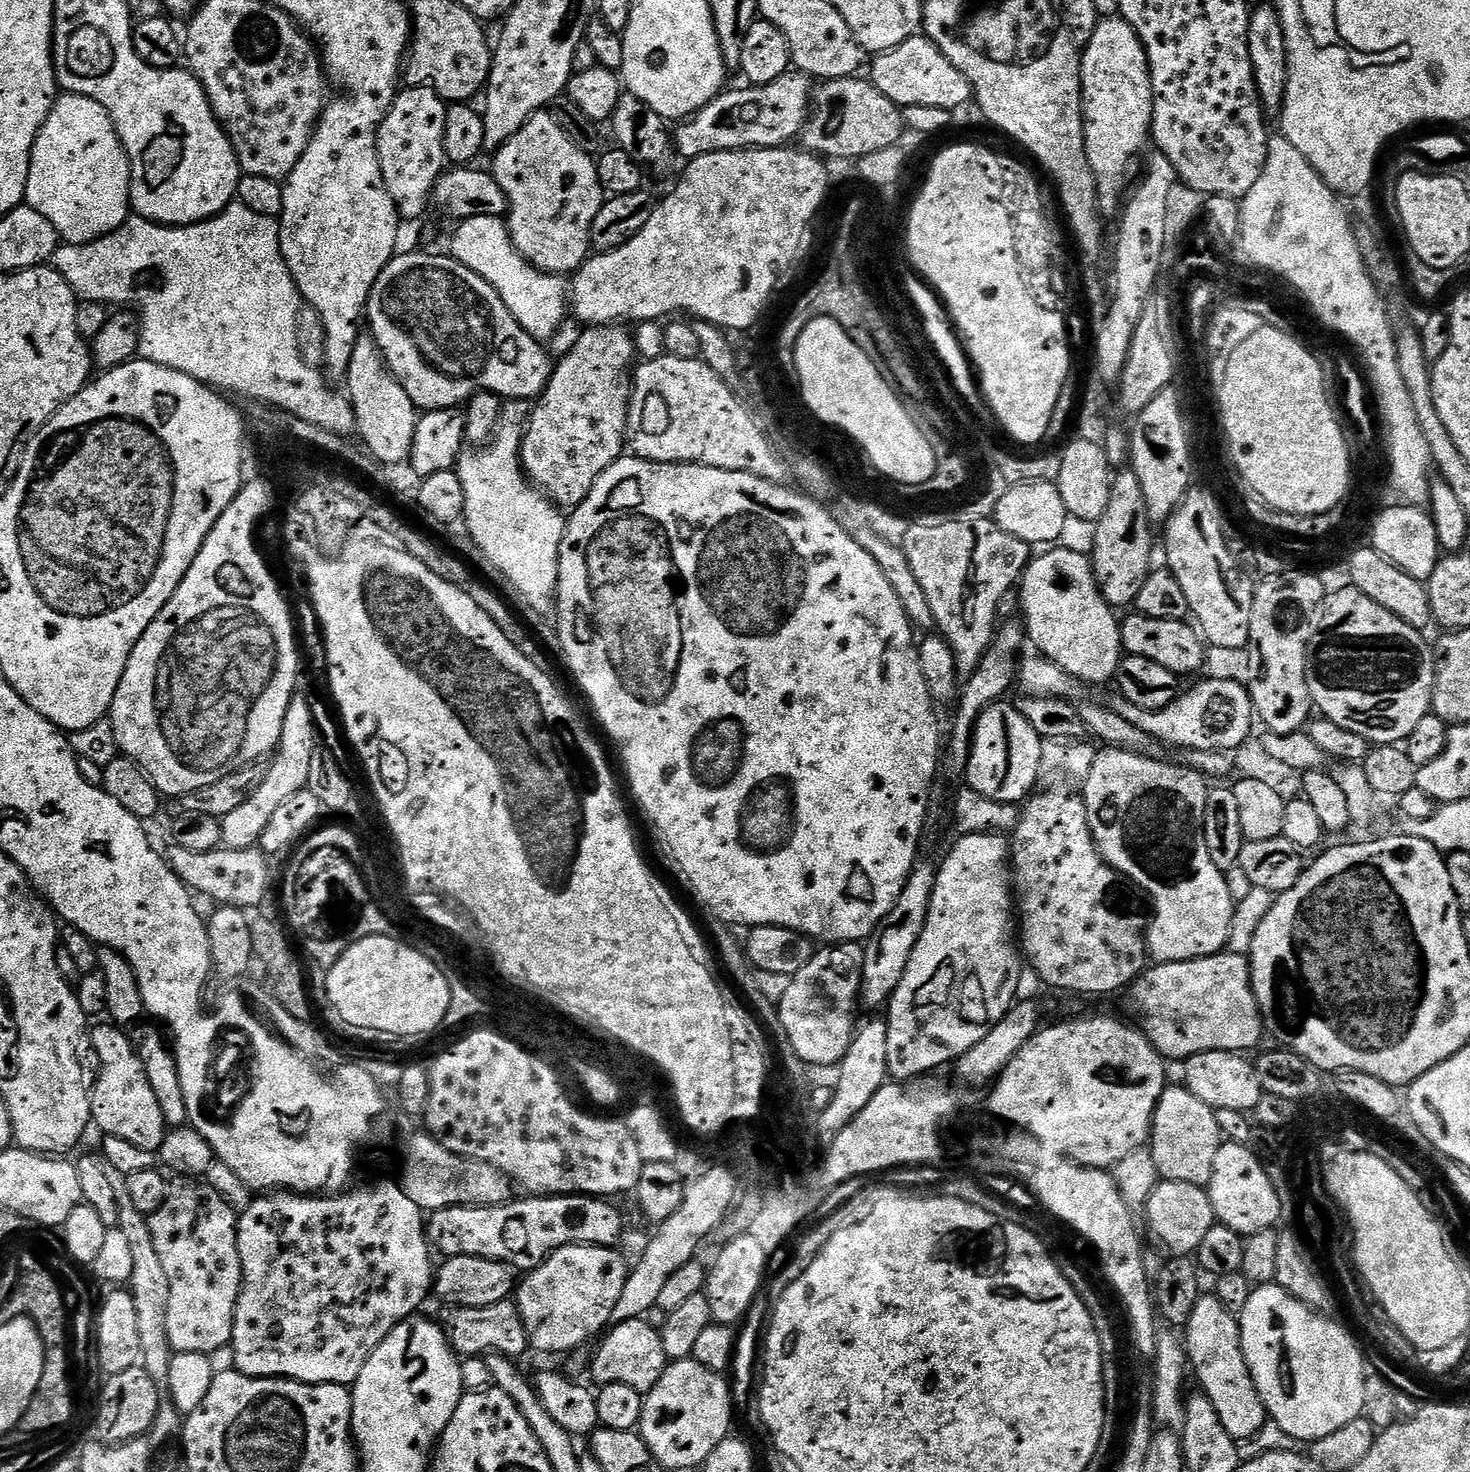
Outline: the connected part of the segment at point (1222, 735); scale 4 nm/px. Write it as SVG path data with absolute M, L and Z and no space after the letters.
M1204 680L1187 692L1188 689L1177 696L1175 702L1170 706L1159 708L1156 712L1139 708L1137 704L1125 700L1120 694L1116 694L1116 697L1110 700L1110 707L1118 714L1122 714L1122 718L1126 718L1126 722L1130 722L1130 726L1138 726L1138 730L1150 734L1153 741L1160 743L1161 740L1164 744L1177 744L1180 750L1232 752L1247 742L1248 735L1252 732L1252 720L1254 724L1254 709L1248 689L1241 681L1239 684L1236 680Z

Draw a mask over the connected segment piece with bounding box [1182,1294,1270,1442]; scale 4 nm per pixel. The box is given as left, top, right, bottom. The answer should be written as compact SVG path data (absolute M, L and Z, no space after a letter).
M1215 1294L1201 1295L1198 1306L1194 1306L1194 1314L1190 1314L1183 1329L1182 1340L1188 1349L1188 1363L1194 1380L1196 1376L1200 1383L1197 1384L1199 1391L1214 1402L1214 1410L1218 1410L1218 1419L1222 1426L1226 1426L1226 1434L1238 1442L1254 1438L1270 1417L1244 1357L1239 1319L1222 1306Z

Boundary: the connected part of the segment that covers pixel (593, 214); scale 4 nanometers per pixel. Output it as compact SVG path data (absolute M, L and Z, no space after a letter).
M551 111L535 112L524 123L522 130L514 134L501 148L495 149L496 161L490 165L492 177L506 194L508 211L506 223L512 235L516 249L543 272L553 274L575 273L577 268L589 259L592 248L592 227L594 218L598 218L598 210L604 205L606 193L600 184L596 160L589 153L582 151L554 122Z

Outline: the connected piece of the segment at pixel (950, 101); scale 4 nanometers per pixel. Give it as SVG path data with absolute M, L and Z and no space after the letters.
M923 34L911 36L902 46L879 53L873 60L869 79L902 110L910 106L938 106L938 110L952 112L973 99L966 74L962 74L962 70L958 70L958 66L954 66L954 62L950 62L950 58Z

